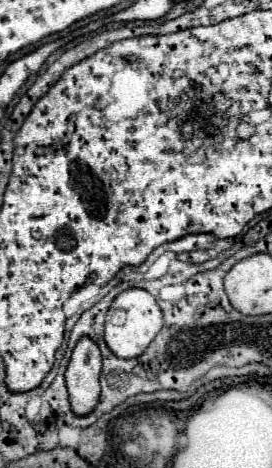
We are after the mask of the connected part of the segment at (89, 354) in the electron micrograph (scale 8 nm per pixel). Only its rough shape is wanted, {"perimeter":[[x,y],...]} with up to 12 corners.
{"perimeter":[[89,337],[75,345],[67,391],[77,415],[99,401],[101,351]]}

